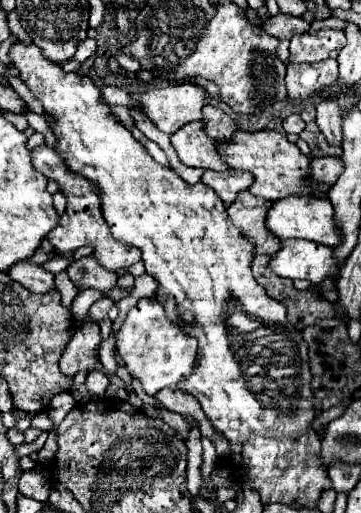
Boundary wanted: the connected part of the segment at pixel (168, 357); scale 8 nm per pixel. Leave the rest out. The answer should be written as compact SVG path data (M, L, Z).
M154 296L138 300L138 304L128 310L122 328L118 330L116 350L122 362L128 366L130 374L142 382L146 394L154 396L158 390L178 384L186 376L190 376L196 362L198 340L184 332L174 320L170 320L164 306Z

